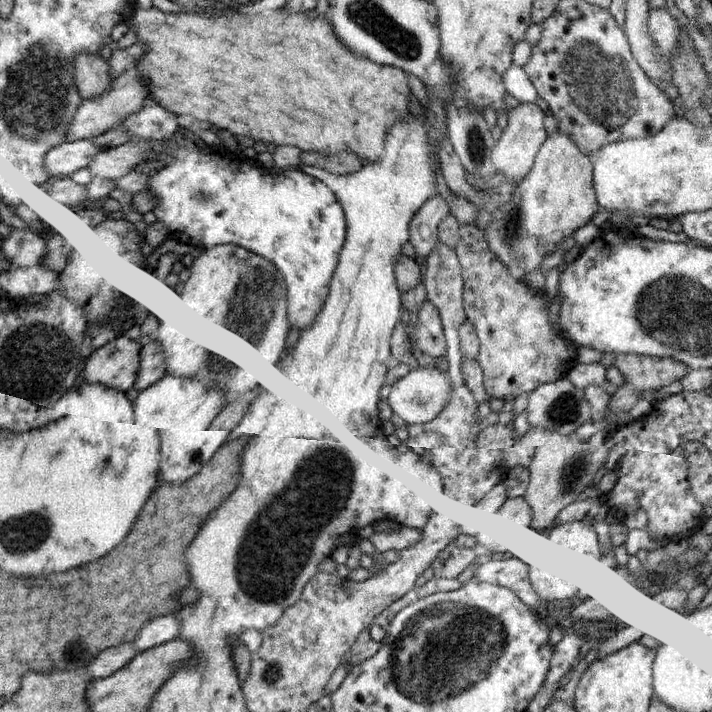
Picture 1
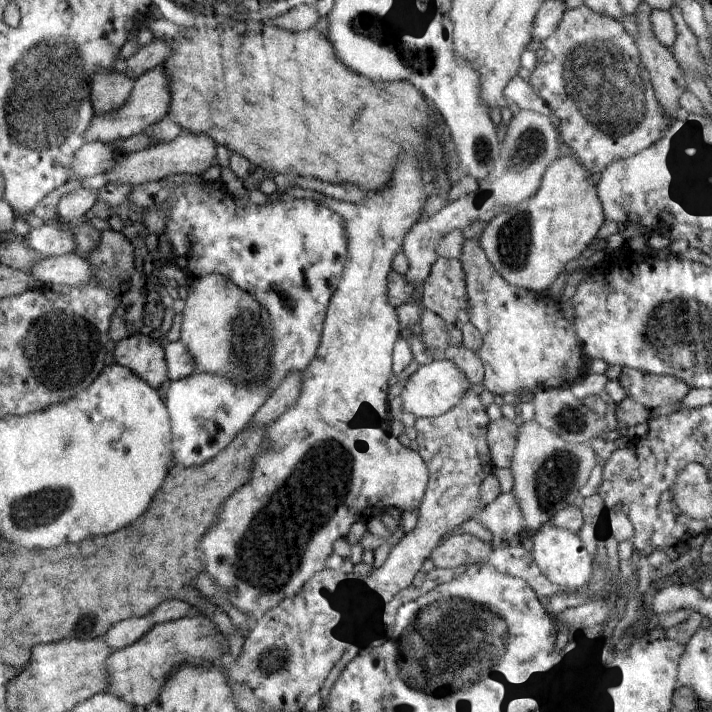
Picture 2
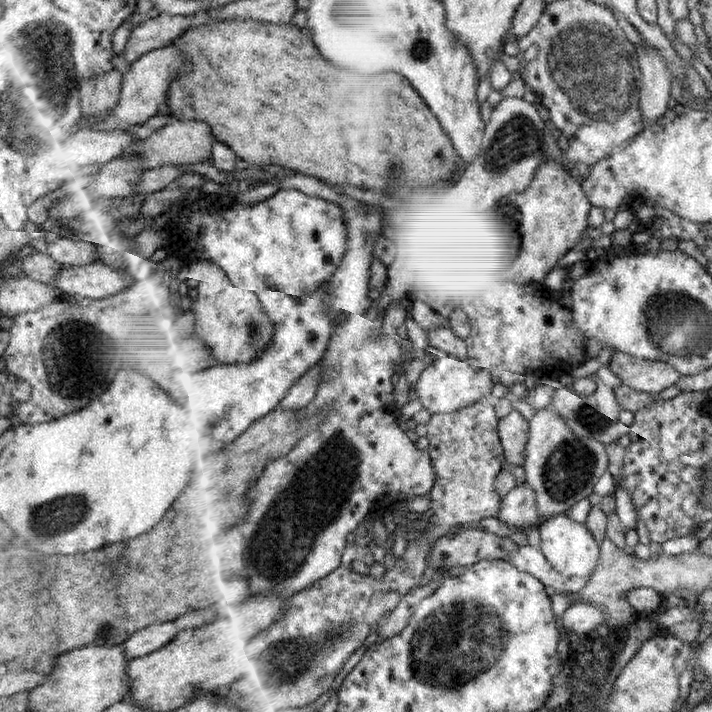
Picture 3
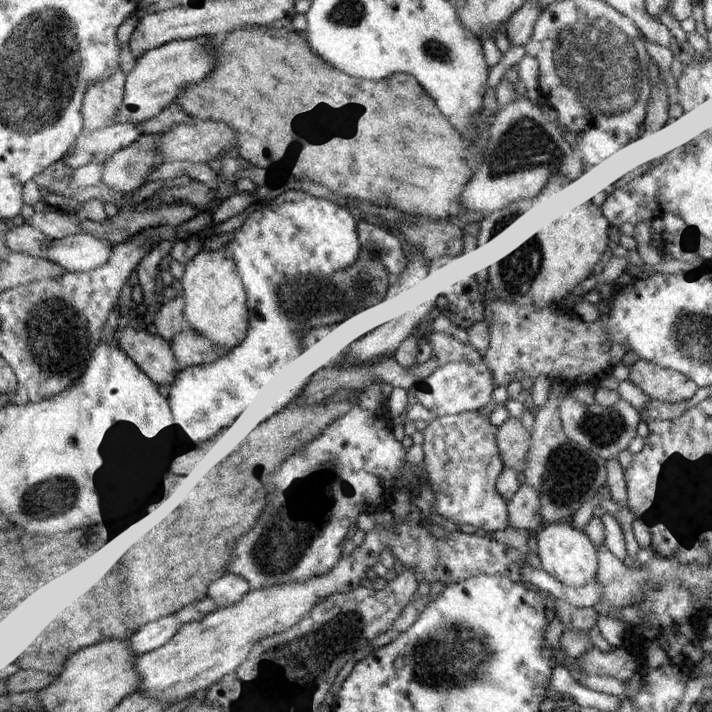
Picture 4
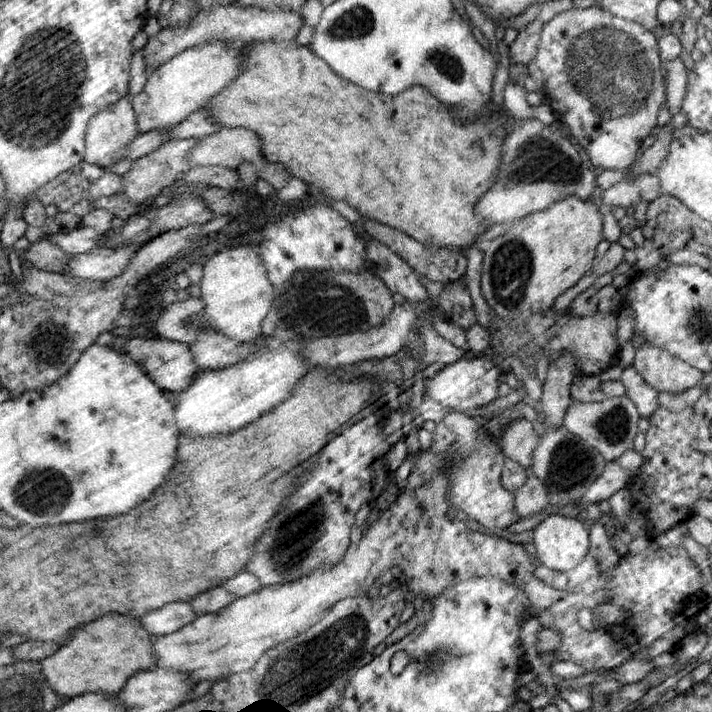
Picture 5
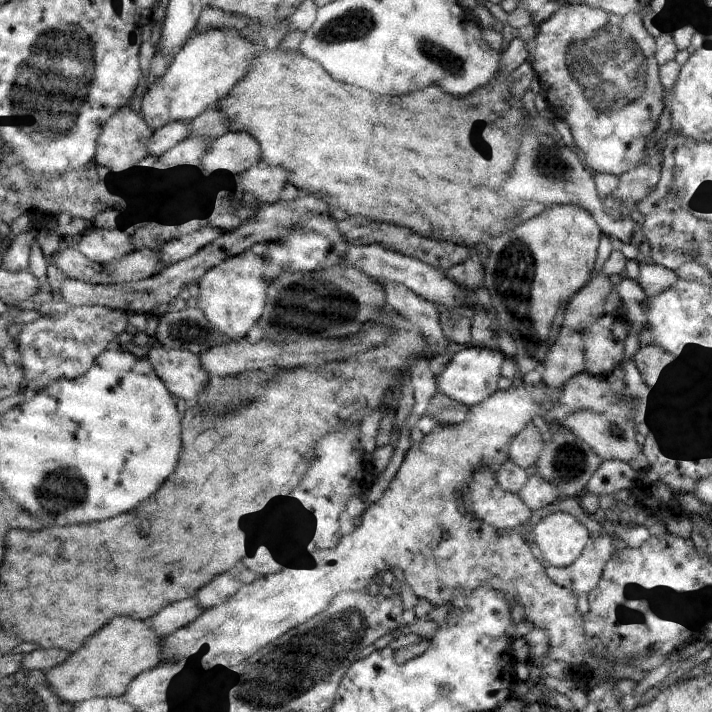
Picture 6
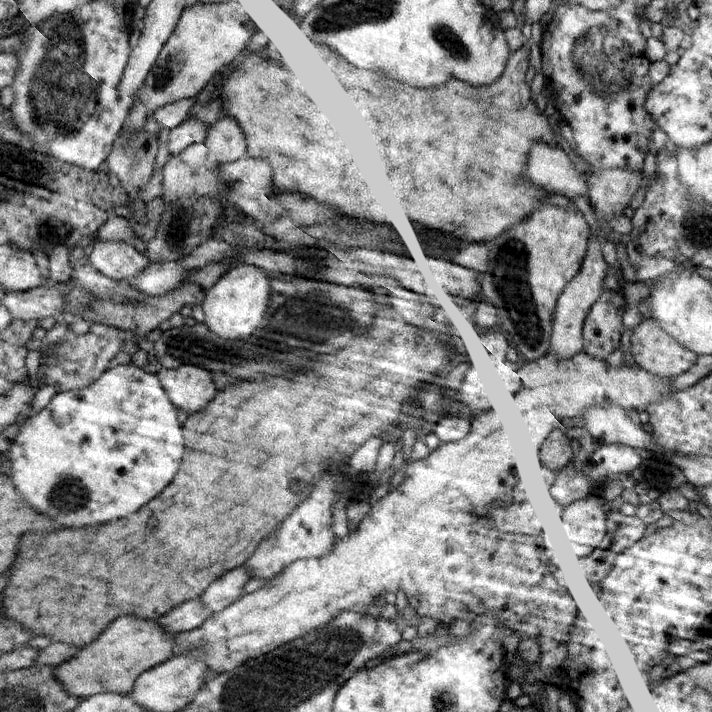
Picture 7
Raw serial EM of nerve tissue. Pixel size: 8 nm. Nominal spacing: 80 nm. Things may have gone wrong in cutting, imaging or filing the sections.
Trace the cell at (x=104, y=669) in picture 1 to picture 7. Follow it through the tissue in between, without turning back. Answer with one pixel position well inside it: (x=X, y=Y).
(x=192, y=615)

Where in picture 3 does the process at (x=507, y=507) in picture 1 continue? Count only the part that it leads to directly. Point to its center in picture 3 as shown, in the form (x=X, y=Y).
(x=518, y=511)

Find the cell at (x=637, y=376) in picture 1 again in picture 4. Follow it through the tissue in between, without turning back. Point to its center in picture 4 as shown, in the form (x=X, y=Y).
(x=662, y=385)

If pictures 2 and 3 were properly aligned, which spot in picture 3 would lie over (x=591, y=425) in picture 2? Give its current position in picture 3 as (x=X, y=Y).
(x=599, y=422)

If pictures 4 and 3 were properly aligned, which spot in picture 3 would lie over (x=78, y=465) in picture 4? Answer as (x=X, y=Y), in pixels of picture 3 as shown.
(x=93, y=478)

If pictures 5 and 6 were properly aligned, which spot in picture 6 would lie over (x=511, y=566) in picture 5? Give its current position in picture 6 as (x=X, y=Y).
(x=512, y=564)

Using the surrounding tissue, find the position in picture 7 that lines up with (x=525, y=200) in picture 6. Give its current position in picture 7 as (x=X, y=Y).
(x=524, y=192)

